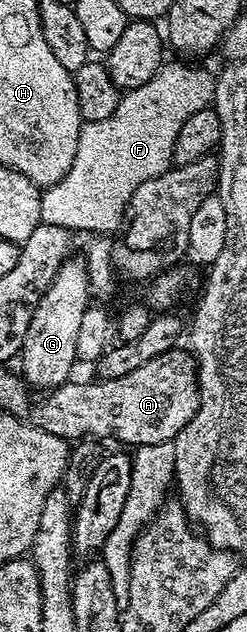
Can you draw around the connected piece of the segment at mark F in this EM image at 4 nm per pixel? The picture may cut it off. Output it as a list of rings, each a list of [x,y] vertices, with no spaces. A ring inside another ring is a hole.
[[[164,65],[158,70],[156,77],[152,77],[152,81],[125,92],[112,117],[104,117],[104,121],[95,123],[83,122],[72,169],[68,169],[68,173],[60,182],[53,183],[51,187],[42,191],[42,222],[60,225],[75,233],[110,233],[106,231],[114,231],[117,227],[119,230],[123,226],[126,204],[129,203],[132,193],[136,193],[138,186],[146,179],[156,177],[171,166],[180,125],[184,125],[184,121],[188,121],[192,113],[213,104],[214,80],[213,74],[197,71],[194,67]]]

